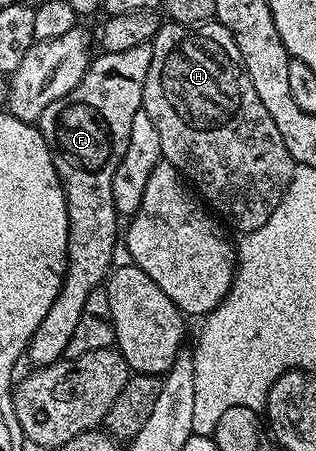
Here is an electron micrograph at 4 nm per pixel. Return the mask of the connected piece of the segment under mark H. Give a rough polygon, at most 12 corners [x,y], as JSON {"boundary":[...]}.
{"boundary":[[168,21],[142,110],[239,233],[298,164],[231,33]]}

